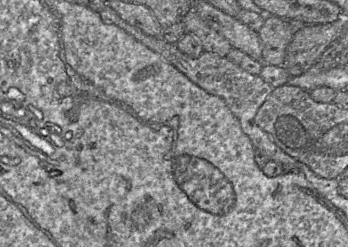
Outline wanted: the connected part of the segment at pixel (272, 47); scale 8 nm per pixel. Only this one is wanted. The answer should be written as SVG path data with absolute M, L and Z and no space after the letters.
M266 16L258 31L262 43L261 62L266 65L282 66L287 47L291 42L298 24L277 16Z

